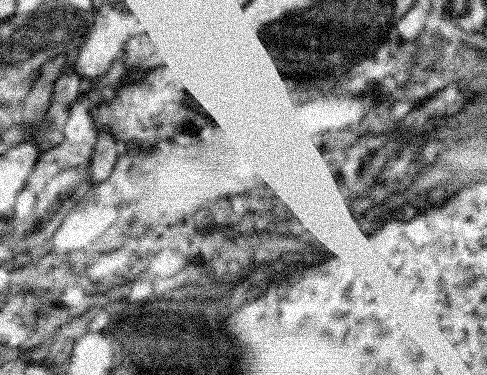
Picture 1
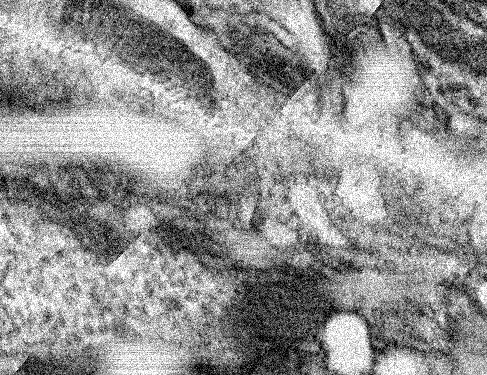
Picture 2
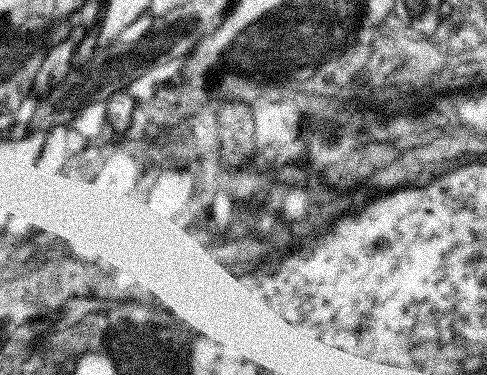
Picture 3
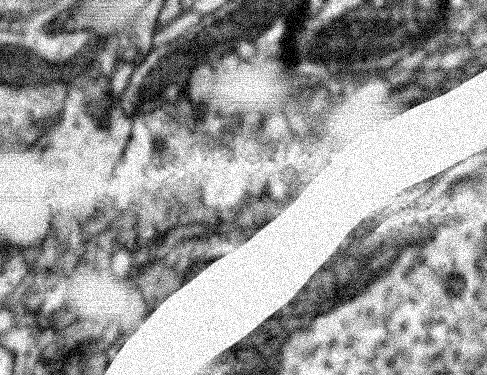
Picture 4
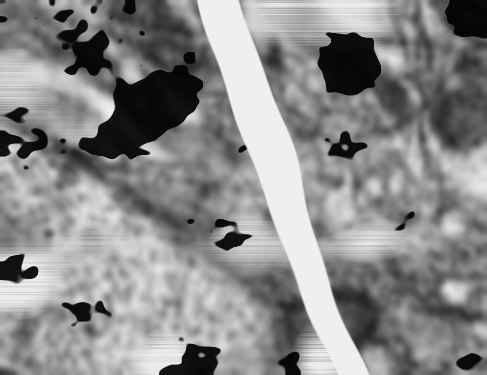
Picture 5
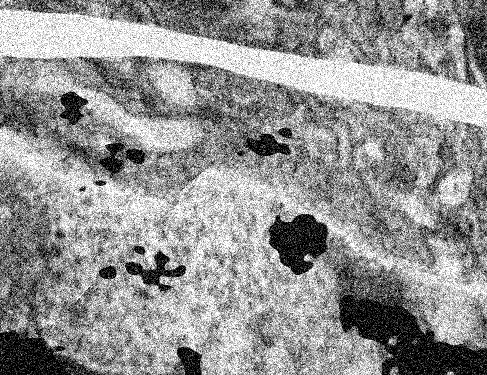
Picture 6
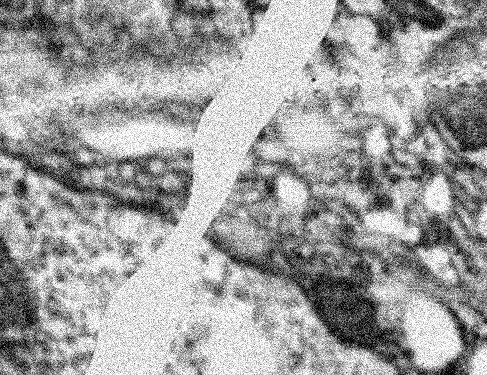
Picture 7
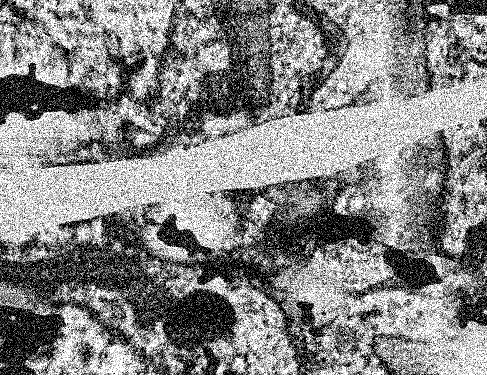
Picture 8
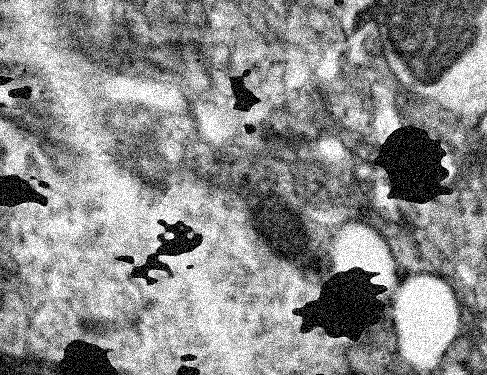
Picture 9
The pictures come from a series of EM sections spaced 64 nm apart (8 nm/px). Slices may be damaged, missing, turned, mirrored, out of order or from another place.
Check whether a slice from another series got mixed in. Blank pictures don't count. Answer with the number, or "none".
8

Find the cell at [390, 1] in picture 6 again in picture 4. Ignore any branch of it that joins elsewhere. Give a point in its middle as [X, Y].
[200, 83]

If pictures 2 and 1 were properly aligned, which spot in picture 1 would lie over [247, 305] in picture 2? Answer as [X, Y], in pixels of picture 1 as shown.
[191, 336]

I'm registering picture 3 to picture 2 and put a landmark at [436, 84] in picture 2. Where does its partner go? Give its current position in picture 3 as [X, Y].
[11, 105]

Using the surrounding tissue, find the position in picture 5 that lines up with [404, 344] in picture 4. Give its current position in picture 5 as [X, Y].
[129, 305]

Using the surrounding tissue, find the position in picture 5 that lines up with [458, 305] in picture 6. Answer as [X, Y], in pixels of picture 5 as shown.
[437, 327]

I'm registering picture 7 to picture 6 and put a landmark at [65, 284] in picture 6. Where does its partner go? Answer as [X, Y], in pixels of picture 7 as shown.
[27, 303]

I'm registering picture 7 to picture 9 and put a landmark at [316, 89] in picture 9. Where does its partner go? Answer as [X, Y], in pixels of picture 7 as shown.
[365, 163]

